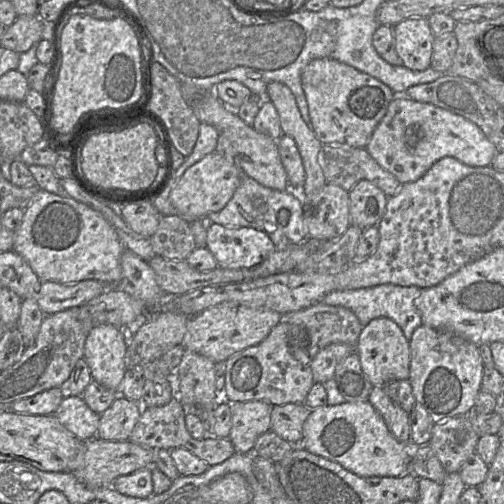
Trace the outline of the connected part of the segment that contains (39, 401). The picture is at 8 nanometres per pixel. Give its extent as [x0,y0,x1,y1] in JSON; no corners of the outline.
[11,384,66,415]

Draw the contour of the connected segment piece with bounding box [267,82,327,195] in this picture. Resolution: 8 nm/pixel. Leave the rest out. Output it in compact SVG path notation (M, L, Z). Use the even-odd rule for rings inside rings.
M270 82L267 85L267 98L276 108L281 135L292 137L299 150L305 171L300 195L316 193L327 183L322 169L323 144L301 117L295 97L286 85Z

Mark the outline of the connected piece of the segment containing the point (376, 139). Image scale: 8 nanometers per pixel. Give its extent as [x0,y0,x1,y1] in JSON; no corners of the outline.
[366,96,498,185]

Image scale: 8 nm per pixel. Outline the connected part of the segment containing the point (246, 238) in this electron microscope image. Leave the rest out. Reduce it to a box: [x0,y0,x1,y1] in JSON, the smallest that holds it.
[205,223,275,269]

